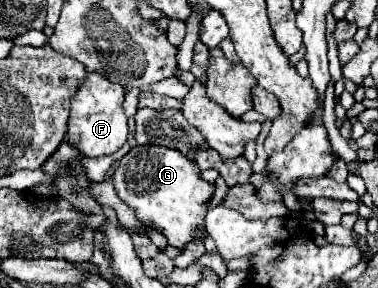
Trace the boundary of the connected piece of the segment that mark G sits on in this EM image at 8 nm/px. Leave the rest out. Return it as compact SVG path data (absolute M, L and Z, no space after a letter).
M135 146L123 158L113 176L117 196L135 208L137 218L153 230L167 234L171 246L183 248L193 240L193 230L203 228L207 200L213 194L213 184L199 178L199 168L181 152L163 146Z

